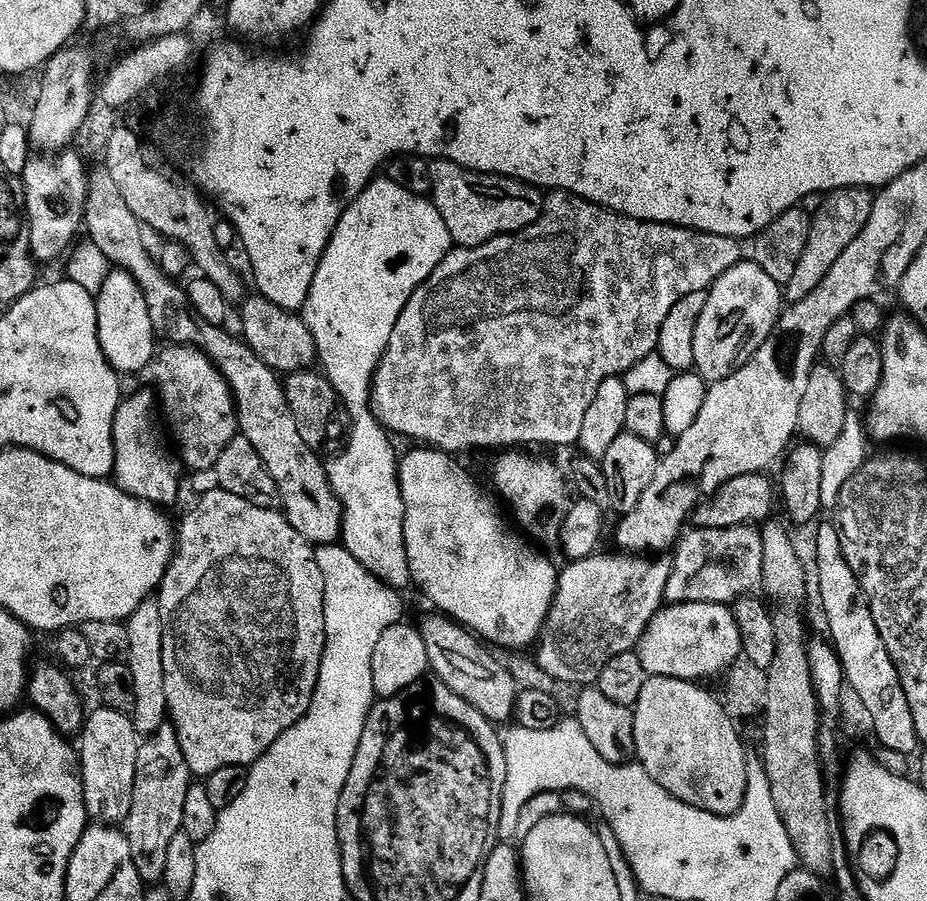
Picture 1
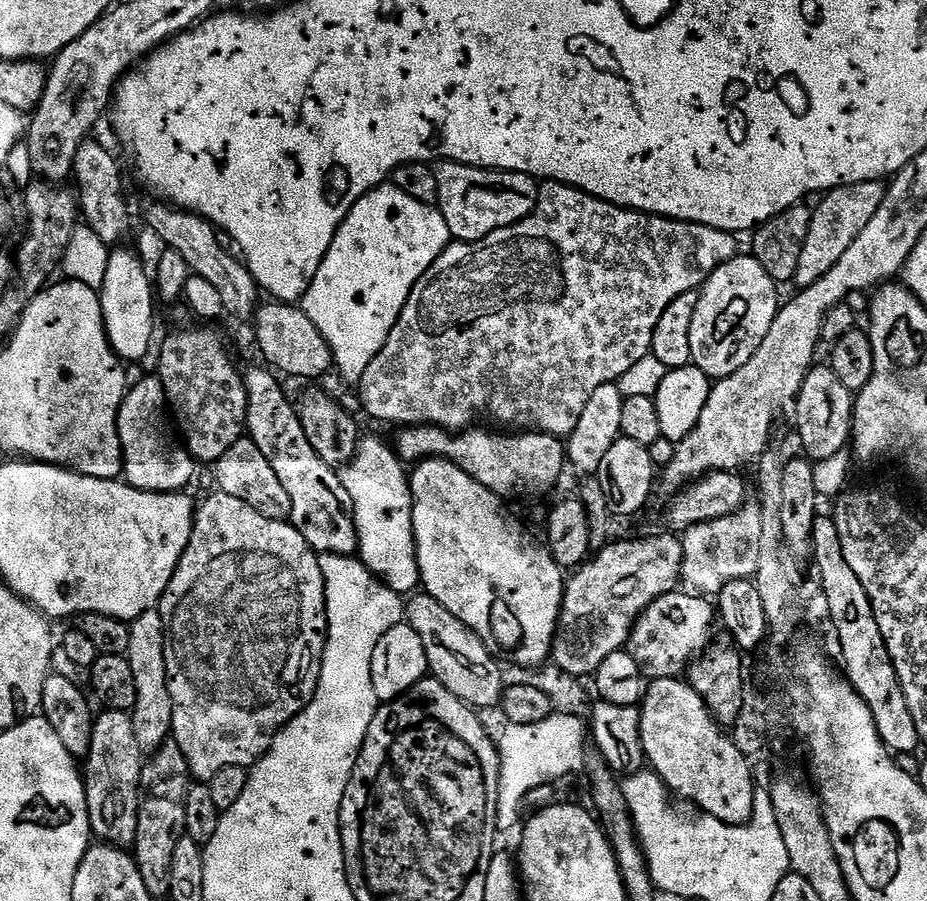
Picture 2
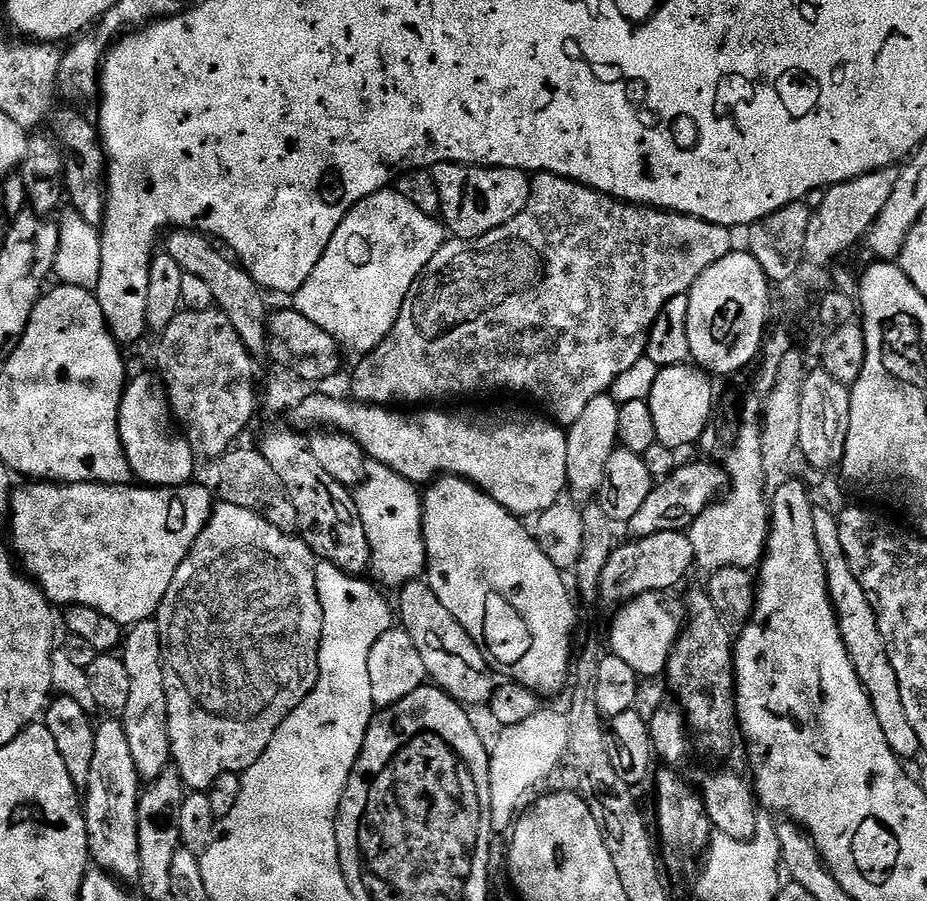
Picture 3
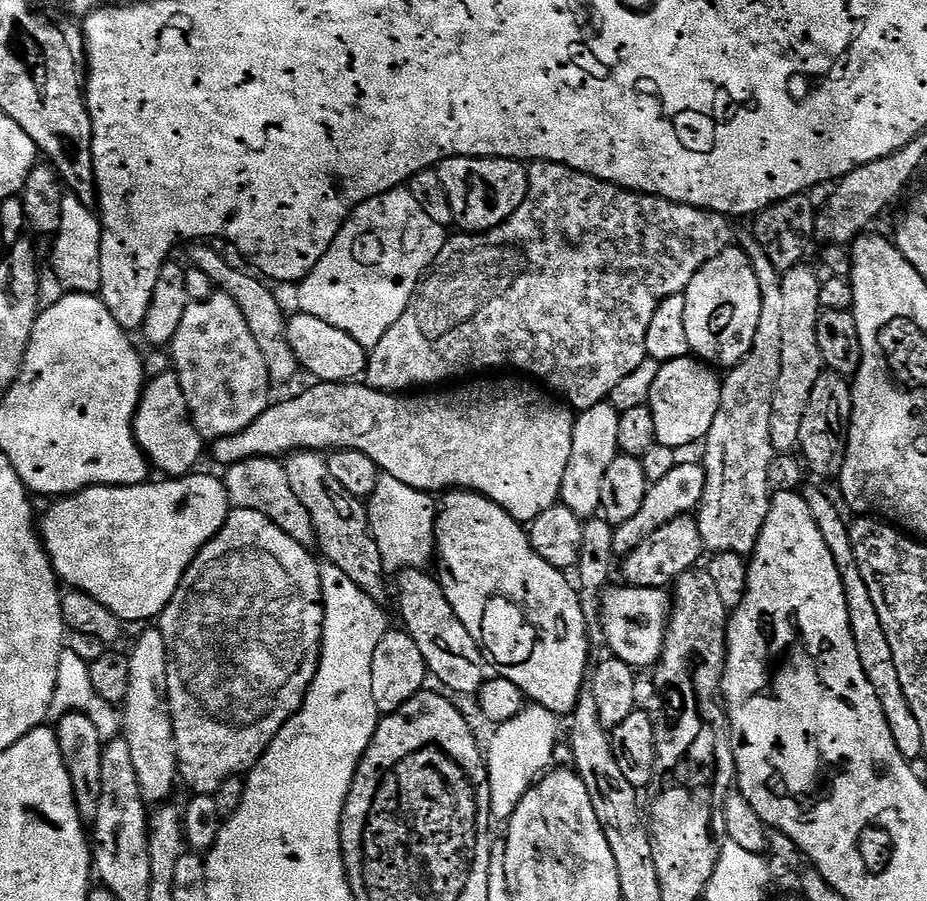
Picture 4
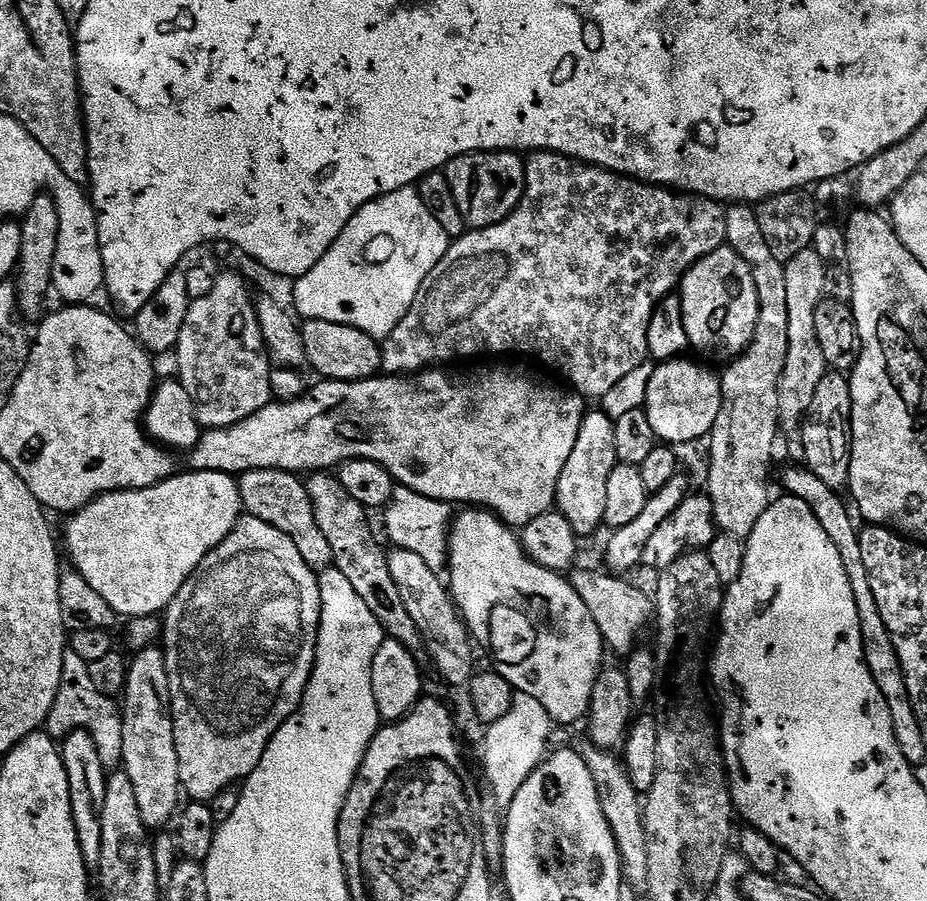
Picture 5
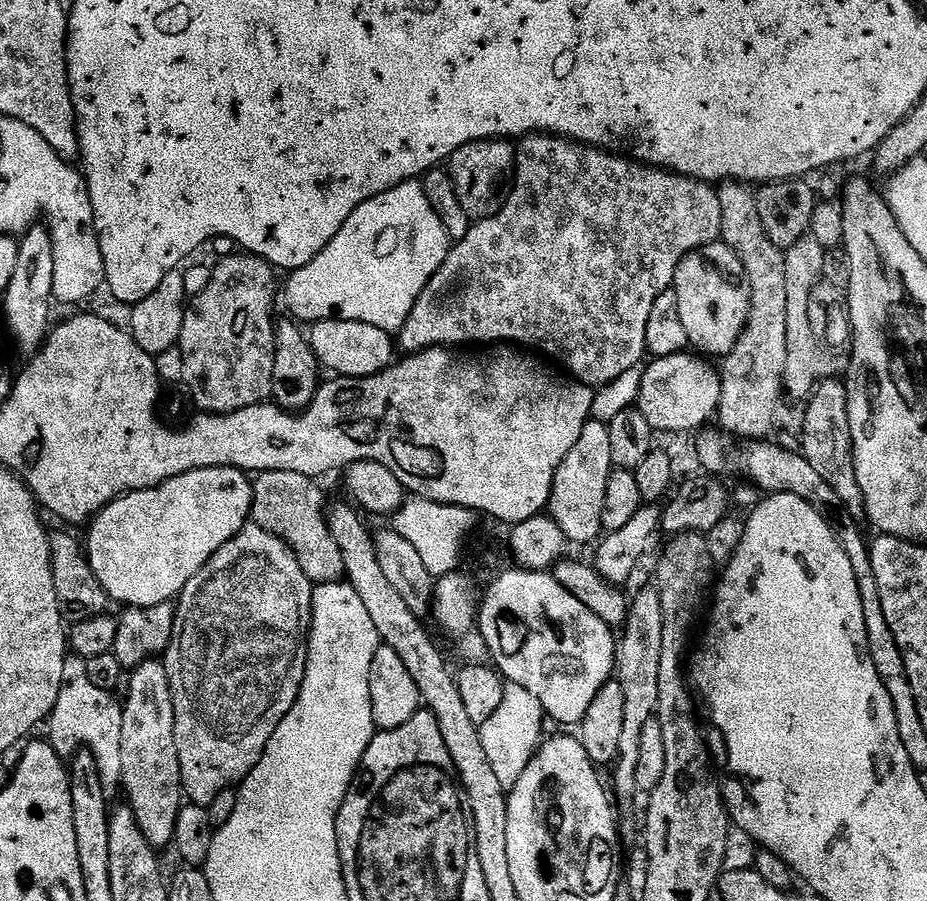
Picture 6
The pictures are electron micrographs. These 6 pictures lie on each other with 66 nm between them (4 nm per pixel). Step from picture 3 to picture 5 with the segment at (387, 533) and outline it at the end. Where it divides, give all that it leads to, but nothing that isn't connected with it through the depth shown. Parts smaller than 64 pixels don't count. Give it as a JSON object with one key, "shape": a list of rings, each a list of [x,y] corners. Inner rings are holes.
{"shape":[[[393,487],[392,499],[383,509],[384,528],[395,547],[410,550],[410,554],[418,554],[430,570],[438,573],[445,571],[448,562],[448,533],[454,519],[453,505],[443,500],[431,500],[409,488]]]}

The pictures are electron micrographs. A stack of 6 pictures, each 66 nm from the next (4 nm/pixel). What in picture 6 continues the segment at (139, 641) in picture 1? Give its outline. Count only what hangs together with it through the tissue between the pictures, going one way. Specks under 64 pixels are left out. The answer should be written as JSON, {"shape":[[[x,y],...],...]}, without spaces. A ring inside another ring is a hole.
{"shape":[[[151,658],[131,669],[127,684],[128,697],[123,697],[122,700],[122,742],[118,749],[120,780],[124,783],[125,794],[128,795],[127,807],[136,815],[142,834],[153,848],[163,850],[176,839],[176,823],[182,807],[170,678],[163,663],[159,659]]]}

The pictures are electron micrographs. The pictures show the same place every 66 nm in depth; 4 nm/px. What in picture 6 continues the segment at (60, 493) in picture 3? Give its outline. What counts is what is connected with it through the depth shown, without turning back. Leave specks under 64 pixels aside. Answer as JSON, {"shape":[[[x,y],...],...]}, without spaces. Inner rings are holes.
{"shape":[[[203,468],[202,470],[190,470],[178,478],[170,478],[164,484],[158,485],[157,488],[130,492],[128,495],[121,496],[120,499],[107,504],[102,511],[96,513],[94,519],[87,525],[89,528],[88,544],[86,540],[86,559],[94,570],[98,582],[108,591],[109,597],[115,603],[117,600],[118,603],[124,604],[123,606],[150,608],[175,601],[179,597],[180,591],[190,582],[190,578],[194,578],[194,574],[198,574],[198,570],[202,570],[206,566],[206,562],[210,562],[210,558],[217,550],[226,546],[226,542],[230,542],[237,534],[244,531],[252,514],[253,491],[254,484],[249,473],[243,472],[241,468]]]}

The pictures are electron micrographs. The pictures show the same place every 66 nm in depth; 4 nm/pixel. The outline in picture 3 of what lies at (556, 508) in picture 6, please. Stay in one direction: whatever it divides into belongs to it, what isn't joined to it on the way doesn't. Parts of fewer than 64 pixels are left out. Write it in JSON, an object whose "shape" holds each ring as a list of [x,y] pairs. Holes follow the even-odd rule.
{"shape":[[[605,394],[594,398],[590,406],[586,406],[586,411],[582,413],[582,418],[574,422],[567,429],[568,450],[566,452],[566,466],[568,467],[568,487],[569,493],[573,492],[577,496],[575,499],[580,502],[588,502],[592,496],[601,491],[606,478],[606,462],[610,462],[610,454],[618,447],[620,435],[618,434],[618,414],[620,405],[612,399],[611,395]]]}

